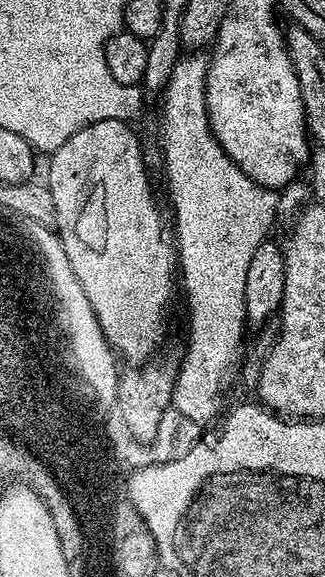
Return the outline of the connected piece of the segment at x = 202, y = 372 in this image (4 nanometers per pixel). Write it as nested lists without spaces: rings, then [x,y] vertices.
[[[186,55],[177,61],[175,70],[171,74],[168,89],[164,93],[164,96],[166,95],[165,101],[161,104],[161,152],[165,155],[165,176],[169,179],[169,200],[173,203],[173,216],[177,219],[175,247],[179,261],[179,276],[182,281],[185,279],[185,300],[189,303],[189,349],[186,350],[185,357],[181,360],[181,368],[179,364],[179,371],[176,373],[173,382],[173,399],[171,406],[175,410],[180,410],[184,415],[193,419],[195,423],[205,426],[208,425],[208,420],[211,419],[217,411],[219,411],[218,413],[222,411],[221,399],[224,398],[225,391],[228,390],[229,383],[233,380],[233,371],[236,370],[237,363],[241,360],[241,343],[245,340],[245,328],[247,329],[244,306],[244,287],[246,285],[247,266],[250,265],[251,256],[255,253],[256,247],[270,239],[271,234],[269,234],[269,231],[272,230],[273,223],[277,220],[278,193],[274,191],[274,189],[259,186],[259,182],[247,178],[247,174],[243,174],[243,170],[239,170],[239,166],[235,166],[235,162],[231,162],[231,158],[219,146],[219,142],[215,138],[215,134],[209,125],[209,115],[207,114],[205,83],[207,82],[207,74],[209,73],[209,60],[201,56],[204,55]]]

